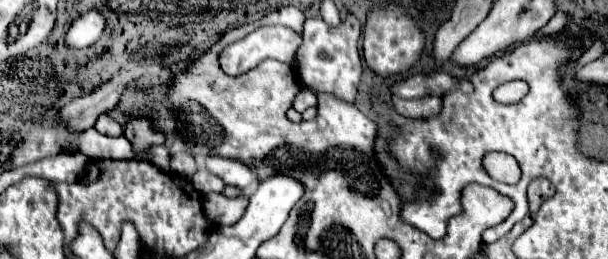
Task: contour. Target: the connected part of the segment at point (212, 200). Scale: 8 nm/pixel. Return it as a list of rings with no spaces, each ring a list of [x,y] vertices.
[[[211,192],[204,197],[203,207],[207,209],[207,217],[211,217],[213,223],[233,225],[243,217],[243,211],[247,207],[247,195],[227,198],[224,201],[224,195]]]

